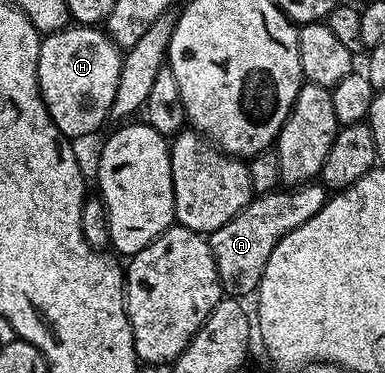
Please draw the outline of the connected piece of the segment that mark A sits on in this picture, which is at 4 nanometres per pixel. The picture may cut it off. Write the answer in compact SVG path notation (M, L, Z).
M306 184L291 190L294 191L284 196L269 195L266 200L268 209L264 206L254 207L254 204L243 207L228 224L208 236L210 248L218 261L219 277L227 291L240 296L255 289L256 292L262 282L260 278L268 262L267 258L279 238L314 217L328 197L326 187L321 184Z

